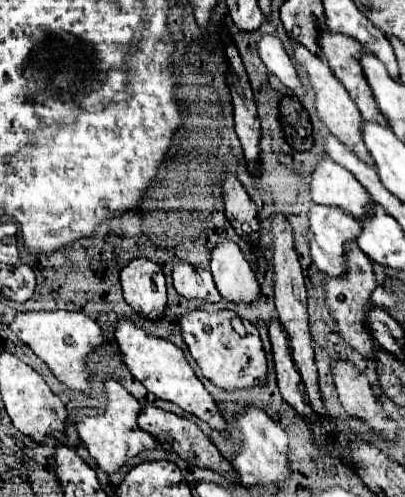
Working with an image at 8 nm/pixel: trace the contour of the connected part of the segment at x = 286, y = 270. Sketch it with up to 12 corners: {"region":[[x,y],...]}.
{"region":[[272,217],[274,299],[310,405],[318,389],[306,289],[292,227]]}

